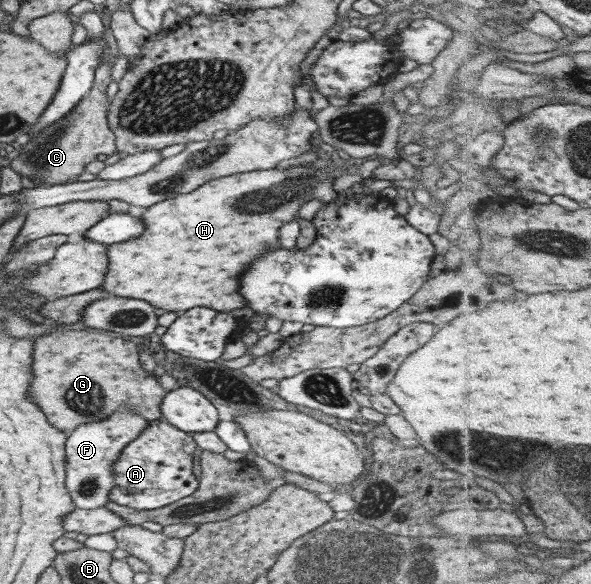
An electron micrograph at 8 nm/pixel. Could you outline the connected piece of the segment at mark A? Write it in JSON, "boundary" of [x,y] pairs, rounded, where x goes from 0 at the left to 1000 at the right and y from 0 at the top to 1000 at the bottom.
{"boundary":[[[262,719],[222,755],[205,774],[193,800],[193,832],[184,854],[201,866],[225,873],[269,872],[311,851],[335,836],[335,820],[327,812],[327,783],[333,767],[325,745],[289,726]]]}

